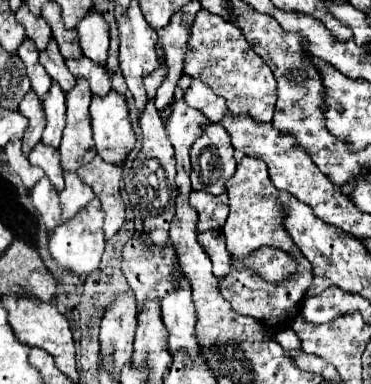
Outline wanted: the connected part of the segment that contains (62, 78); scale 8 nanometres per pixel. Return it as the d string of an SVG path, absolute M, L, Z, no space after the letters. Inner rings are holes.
M53 39L49 41L47 49L39 55L39 61L47 69L47 75L61 85L63 93L67 93L67 91L71 91L71 87L75 87L75 77L69 73L67 65L65 65L65 59L61 57L61 53L57 49L57 43Z

